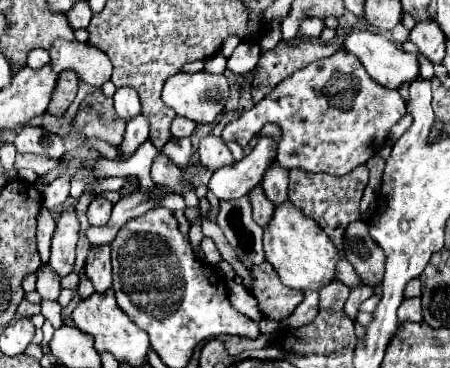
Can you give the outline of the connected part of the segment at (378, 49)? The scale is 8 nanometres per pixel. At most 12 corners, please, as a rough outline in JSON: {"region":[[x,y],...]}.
{"region":[[344,30],[344,50],[386,88],[418,78],[414,54],[388,36]]}

